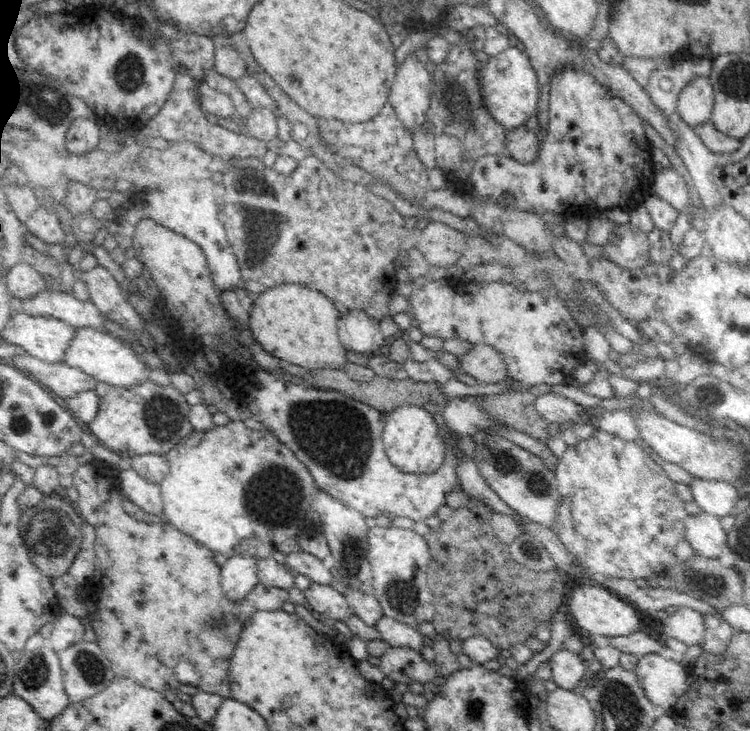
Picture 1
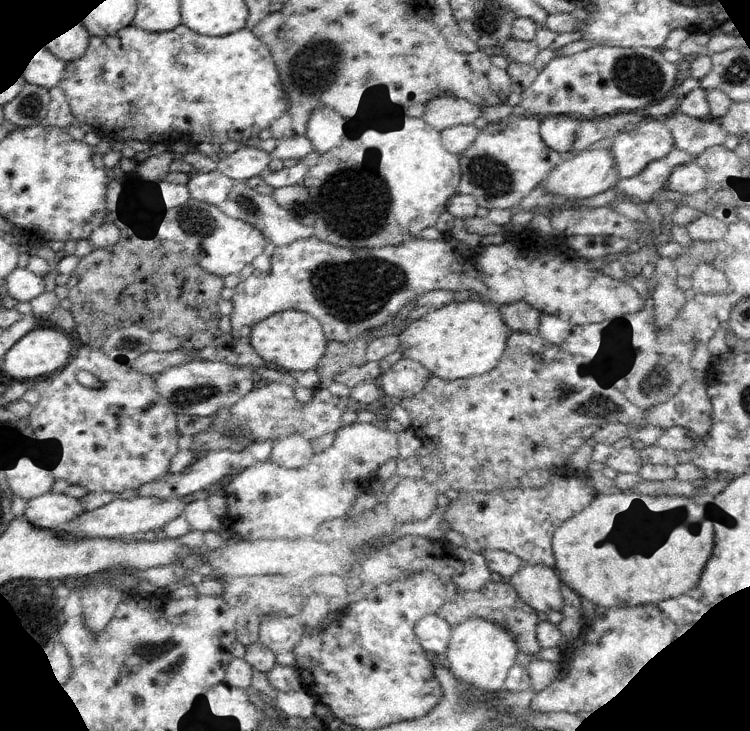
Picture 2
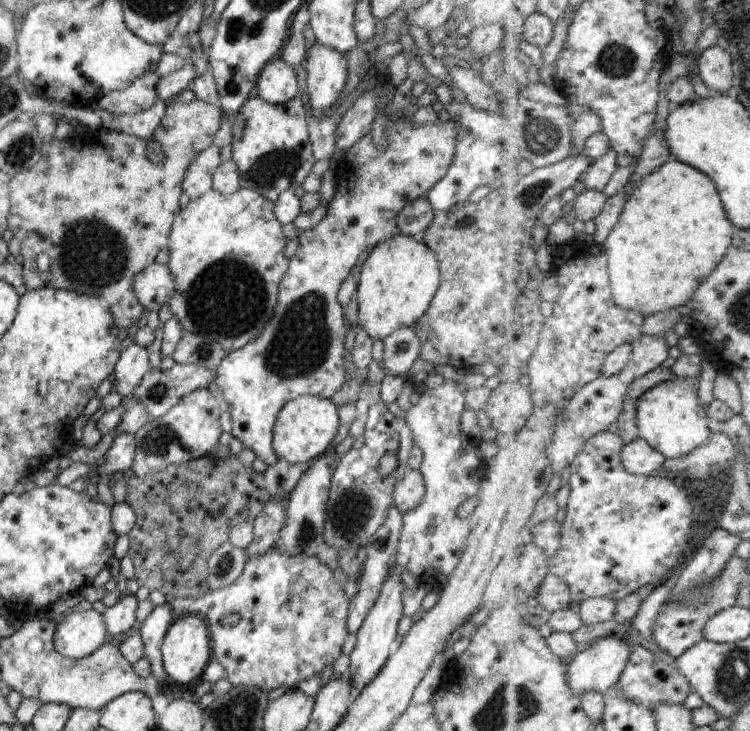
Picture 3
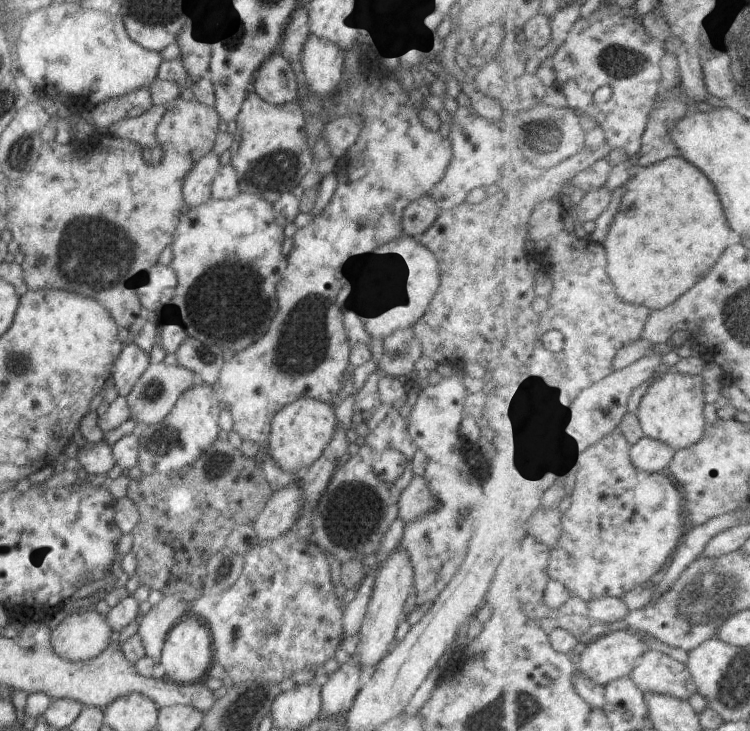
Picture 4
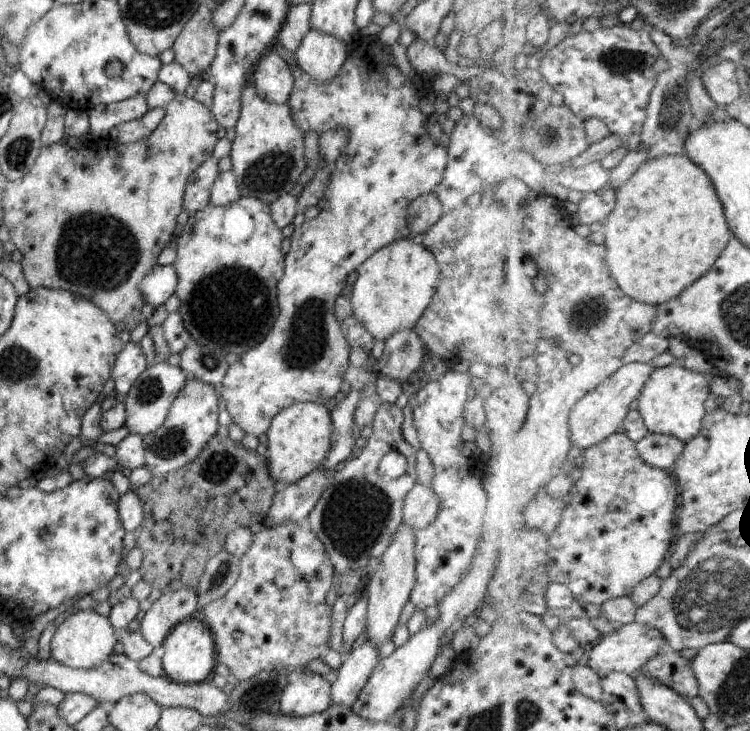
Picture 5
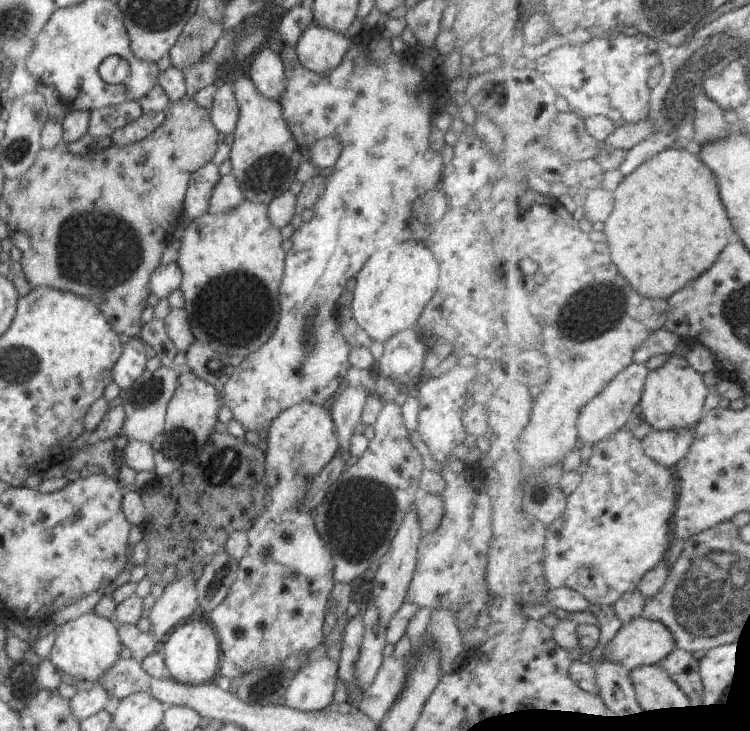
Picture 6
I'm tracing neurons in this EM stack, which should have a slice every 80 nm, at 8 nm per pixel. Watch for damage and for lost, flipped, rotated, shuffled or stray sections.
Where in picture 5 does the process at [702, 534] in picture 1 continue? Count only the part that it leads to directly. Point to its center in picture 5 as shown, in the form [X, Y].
[311, 694]

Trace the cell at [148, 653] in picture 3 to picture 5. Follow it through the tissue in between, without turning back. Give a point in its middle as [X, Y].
[172, 607]

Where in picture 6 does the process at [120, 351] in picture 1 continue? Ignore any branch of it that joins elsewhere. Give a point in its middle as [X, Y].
[317, 50]

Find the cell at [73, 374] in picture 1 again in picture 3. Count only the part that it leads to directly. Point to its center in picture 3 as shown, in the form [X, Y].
[295, 49]

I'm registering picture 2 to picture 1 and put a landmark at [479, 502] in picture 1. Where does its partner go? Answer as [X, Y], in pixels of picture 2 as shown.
[205, 342]

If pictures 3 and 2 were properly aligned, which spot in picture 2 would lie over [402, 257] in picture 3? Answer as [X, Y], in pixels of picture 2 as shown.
[481, 330]

